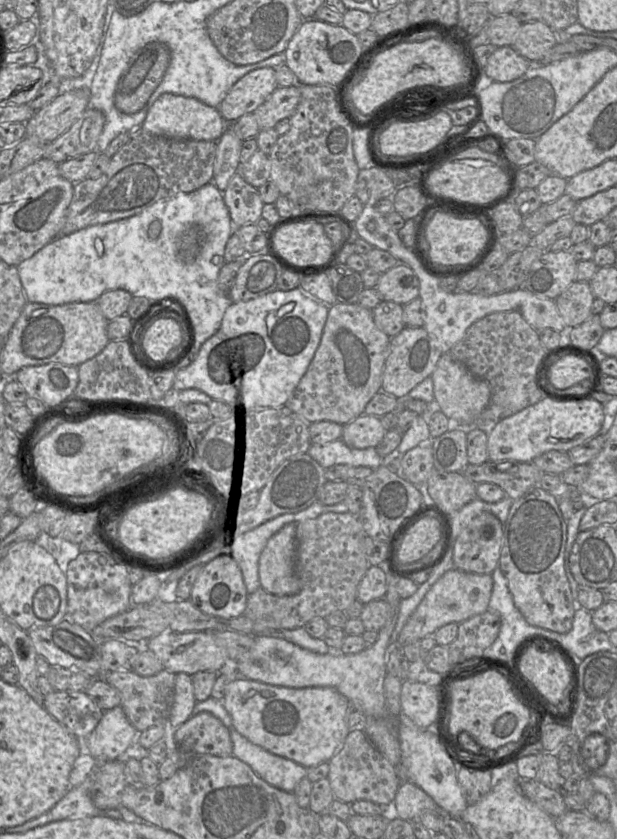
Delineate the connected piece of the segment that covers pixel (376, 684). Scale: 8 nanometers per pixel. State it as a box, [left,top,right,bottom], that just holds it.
[237,609,399,718]

